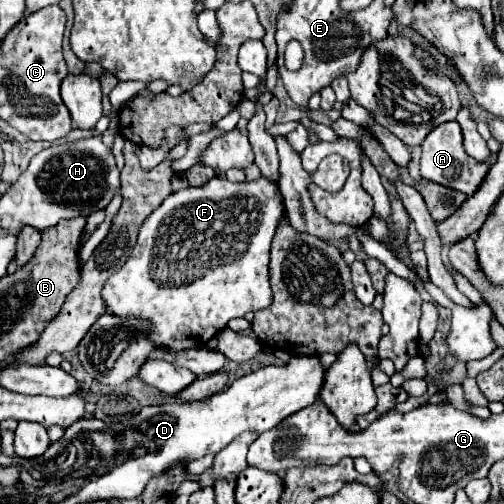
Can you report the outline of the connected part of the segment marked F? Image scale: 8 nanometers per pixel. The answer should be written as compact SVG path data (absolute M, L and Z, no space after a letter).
M214 177L206 185L184 187L184 189L170 193L162 201L162 205L140 227L138 243L136 243L130 259L124 263L124 267L120 271L110 275L110 279L106 281L106 285L102 289L102 299L104 299L108 313L122 317L122 319L134 317L134 319L148 321L148 329L146 329L148 341L152 345L156 345L158 349L180 351L180 349L204 347L212 337L216 337L228 325L230 319L244 317L248 311L260 311L272 303L272 289L270 289L270 281L268 281L268 261L270 261L270 243L272 243L272 237L276 233L276 225L278 225L278 219L282 217L282 213L284 213L282 195L280 195L278 187L268 183L268 179L264 179L264 177L260 177L258 181L252 181L252 183L246 183L246 181L244 183L230 183L226 177Z

